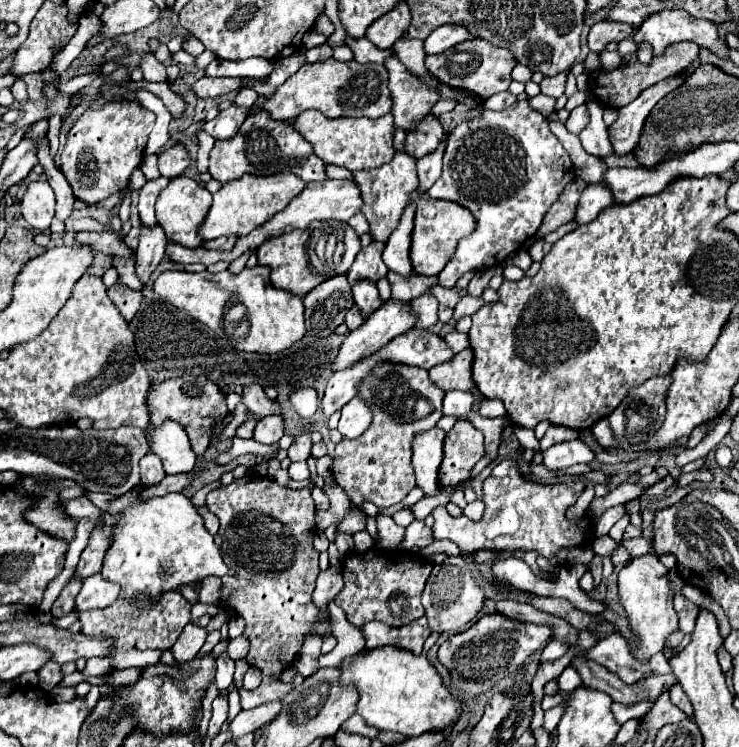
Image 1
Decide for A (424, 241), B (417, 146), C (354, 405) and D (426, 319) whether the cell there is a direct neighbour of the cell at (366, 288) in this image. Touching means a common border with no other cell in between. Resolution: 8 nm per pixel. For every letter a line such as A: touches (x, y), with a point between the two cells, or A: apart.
A: apart
B: apart
C: apart
D: apart

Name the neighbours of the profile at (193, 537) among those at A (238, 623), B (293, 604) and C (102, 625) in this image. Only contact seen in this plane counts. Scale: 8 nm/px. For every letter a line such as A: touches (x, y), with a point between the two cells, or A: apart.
A: apart
B: touches (226, 564)
C: touches (131, 601)

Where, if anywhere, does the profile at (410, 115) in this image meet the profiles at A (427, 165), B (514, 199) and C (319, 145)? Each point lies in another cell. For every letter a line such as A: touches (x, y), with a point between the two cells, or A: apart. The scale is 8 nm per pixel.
A: apart
B: apart
C: touches (393, 119)

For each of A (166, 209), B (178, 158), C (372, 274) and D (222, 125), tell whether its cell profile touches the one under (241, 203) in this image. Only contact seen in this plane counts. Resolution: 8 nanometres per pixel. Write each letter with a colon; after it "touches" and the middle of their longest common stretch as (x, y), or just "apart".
A: touches (204, 219)
B: apart
C: apart
D: apart

